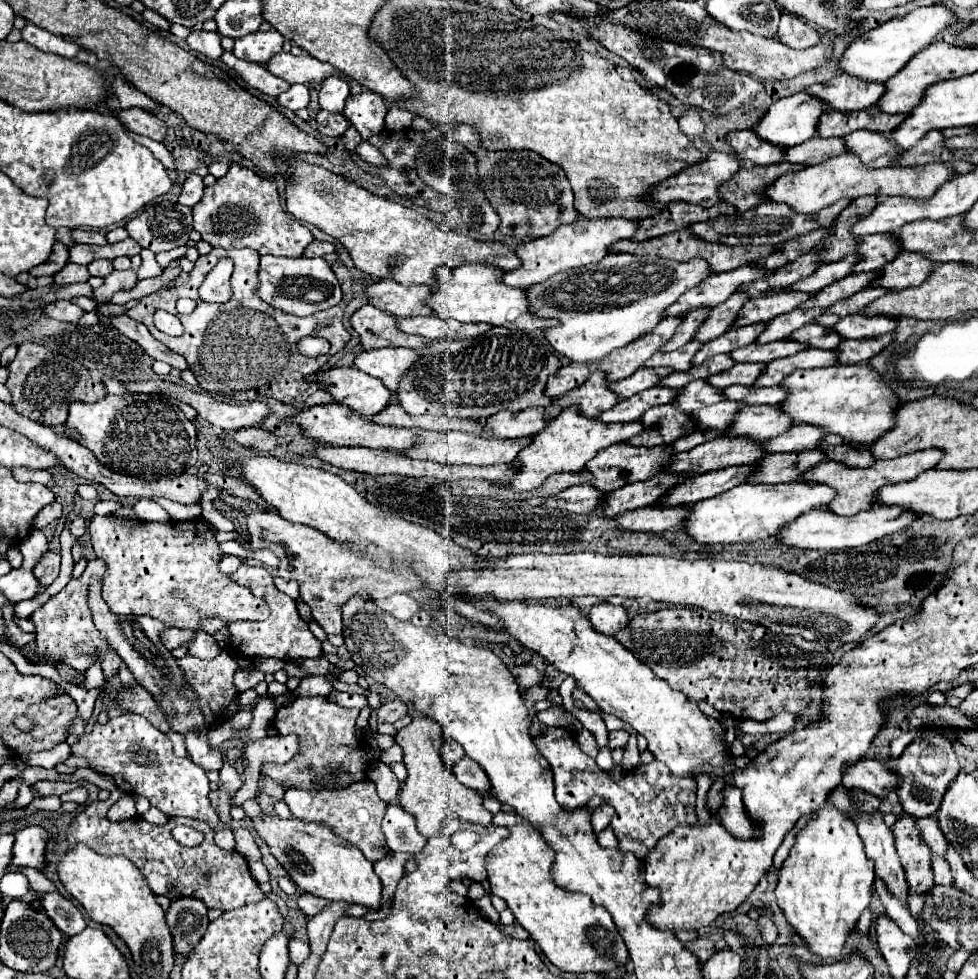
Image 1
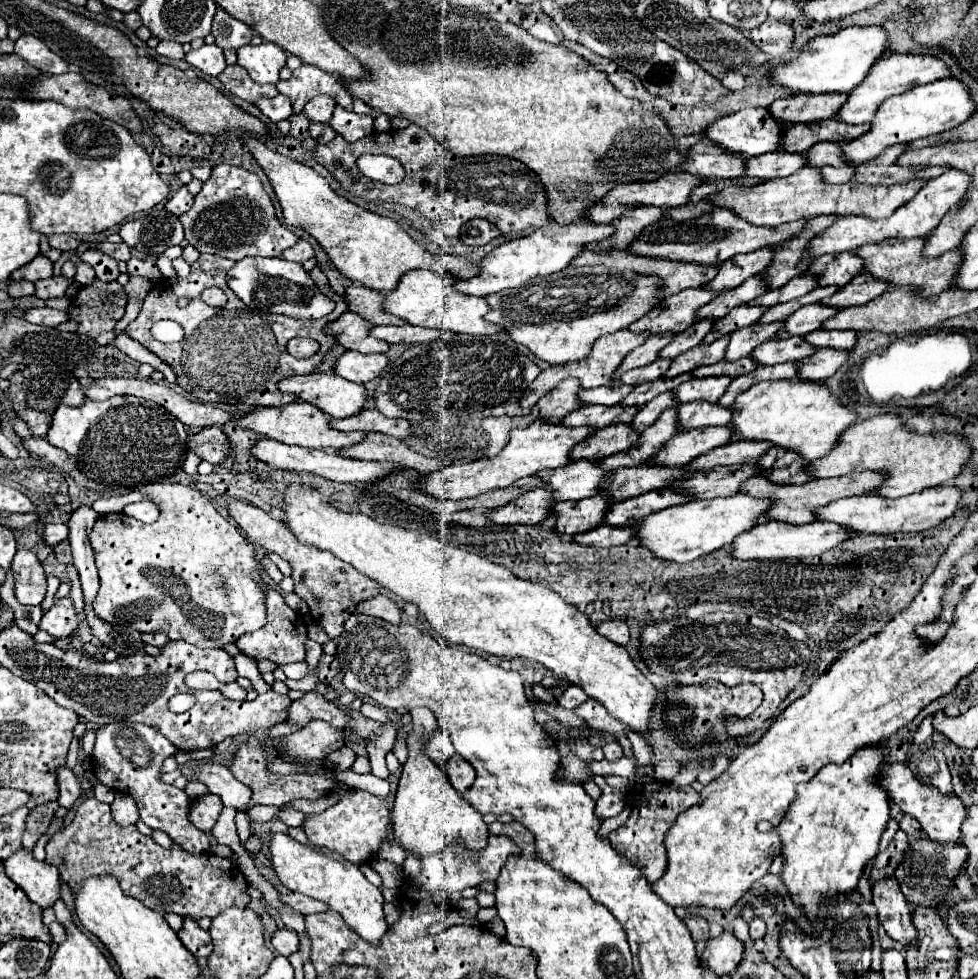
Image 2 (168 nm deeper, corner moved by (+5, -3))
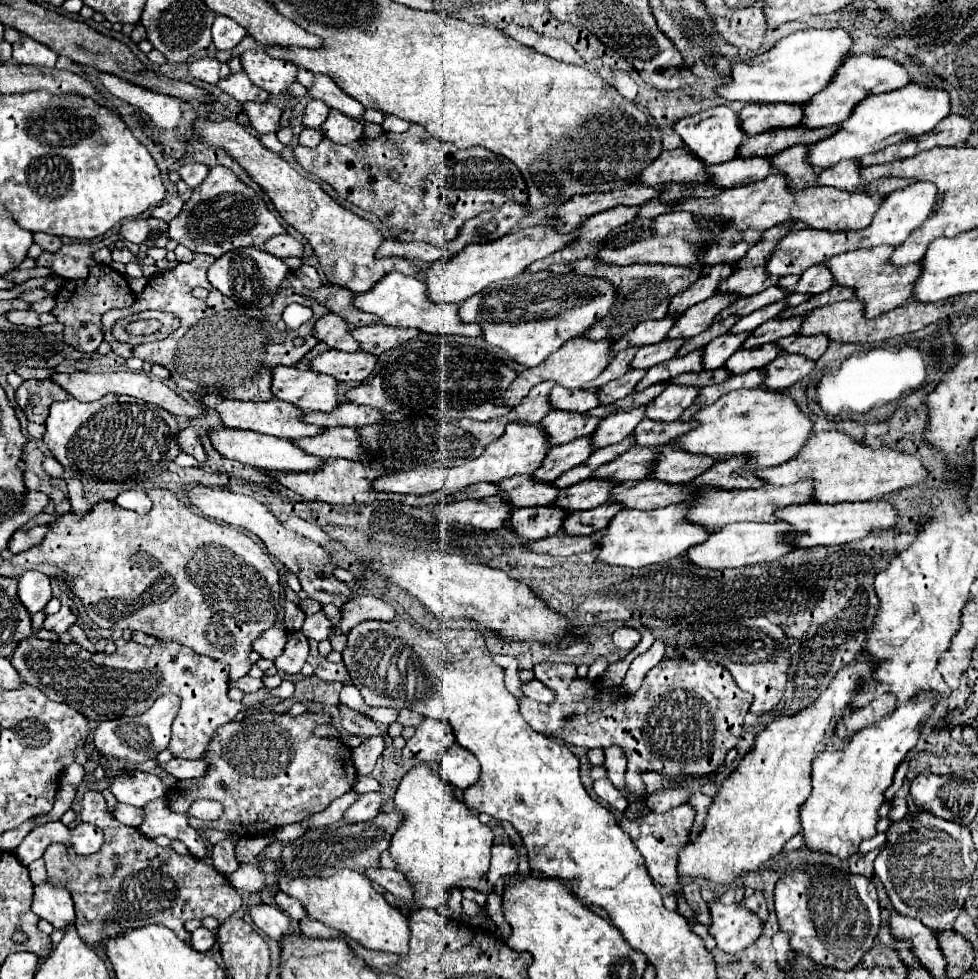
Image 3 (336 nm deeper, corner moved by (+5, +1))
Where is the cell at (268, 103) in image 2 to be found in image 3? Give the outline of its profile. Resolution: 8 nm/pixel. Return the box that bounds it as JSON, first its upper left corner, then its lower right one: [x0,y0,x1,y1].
[242,102,280,134]

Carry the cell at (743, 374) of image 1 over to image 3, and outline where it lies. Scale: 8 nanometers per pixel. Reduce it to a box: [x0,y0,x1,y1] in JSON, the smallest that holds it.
[646,386,698,422]

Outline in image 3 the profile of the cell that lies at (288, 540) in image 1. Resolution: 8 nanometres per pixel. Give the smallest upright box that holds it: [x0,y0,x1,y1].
[184,484,352,608]

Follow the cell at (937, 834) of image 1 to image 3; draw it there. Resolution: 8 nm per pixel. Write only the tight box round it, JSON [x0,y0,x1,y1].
[888,798,908,822]

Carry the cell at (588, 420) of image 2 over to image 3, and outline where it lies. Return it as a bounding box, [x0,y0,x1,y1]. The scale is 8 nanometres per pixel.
[540,410,600,446]

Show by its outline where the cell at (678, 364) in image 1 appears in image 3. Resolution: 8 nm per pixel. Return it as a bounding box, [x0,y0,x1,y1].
[598,370,638,406]

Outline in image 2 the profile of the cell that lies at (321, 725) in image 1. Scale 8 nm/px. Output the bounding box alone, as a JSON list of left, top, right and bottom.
[288,692,350,730]

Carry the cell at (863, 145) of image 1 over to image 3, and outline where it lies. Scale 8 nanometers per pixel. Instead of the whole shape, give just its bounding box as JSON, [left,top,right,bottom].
[772,146,816,190]

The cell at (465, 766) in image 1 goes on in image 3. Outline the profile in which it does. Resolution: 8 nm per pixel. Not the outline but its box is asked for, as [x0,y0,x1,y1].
[438,744,480,790]

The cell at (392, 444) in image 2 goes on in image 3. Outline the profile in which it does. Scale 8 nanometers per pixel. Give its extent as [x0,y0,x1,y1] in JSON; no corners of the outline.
[292,428,366,460]

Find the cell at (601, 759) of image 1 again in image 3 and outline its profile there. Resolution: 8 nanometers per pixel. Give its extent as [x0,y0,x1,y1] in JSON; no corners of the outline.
[594,778,628,812]

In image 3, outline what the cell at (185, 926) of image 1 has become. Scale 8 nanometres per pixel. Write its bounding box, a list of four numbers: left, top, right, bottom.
[190,926,216,952]

